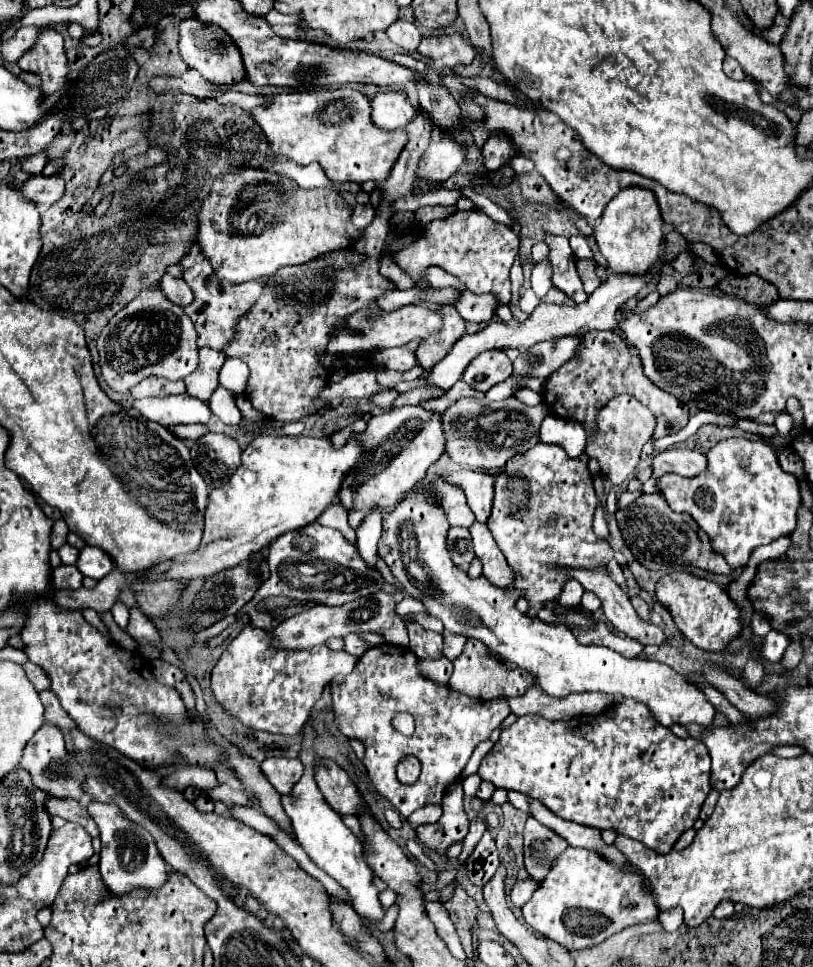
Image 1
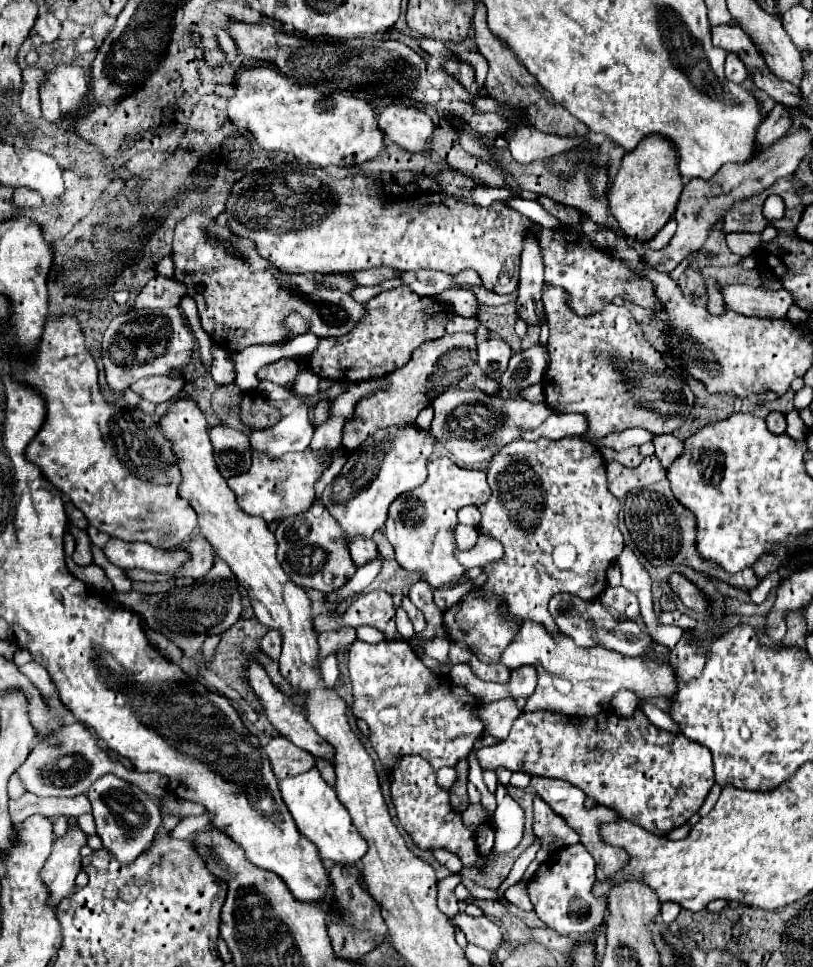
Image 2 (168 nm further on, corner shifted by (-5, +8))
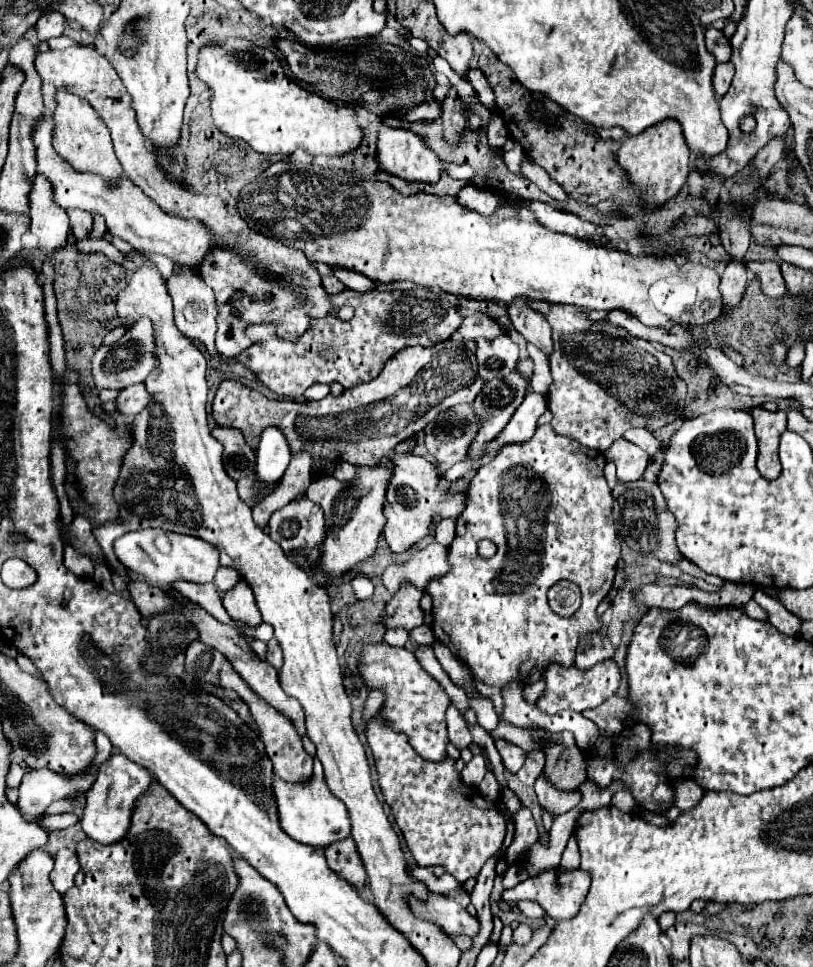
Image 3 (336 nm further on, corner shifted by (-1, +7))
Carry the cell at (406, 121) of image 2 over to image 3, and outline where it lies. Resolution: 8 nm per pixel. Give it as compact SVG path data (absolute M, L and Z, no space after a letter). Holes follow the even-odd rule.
M382 126L380 136L378 136L378 164L384 172L398 176L408 182L436 182L442 172L446 172L454 180L470 180L474 176L474 170L468 168L466 164L450 164L446 160L440 160L430 146L424 142L424 138L408 128L390 128Z

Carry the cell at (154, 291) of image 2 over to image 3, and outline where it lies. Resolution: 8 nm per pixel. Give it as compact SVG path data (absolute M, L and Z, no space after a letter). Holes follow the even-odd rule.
M126 323L116 326L105 336L103 345L110 345L114 344L114 342L118 342L118 340L126 333L127 329L128 325Z

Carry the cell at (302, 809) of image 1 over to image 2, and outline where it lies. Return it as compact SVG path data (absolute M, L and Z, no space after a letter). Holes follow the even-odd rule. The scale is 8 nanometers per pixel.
M316 767L302 775L282 779L280 791L298 831L318 847L322 859L330 859L334 863L358 863L362 859L366 853L366 841L358 835L348 809L338 801L336 791L320 777Z

